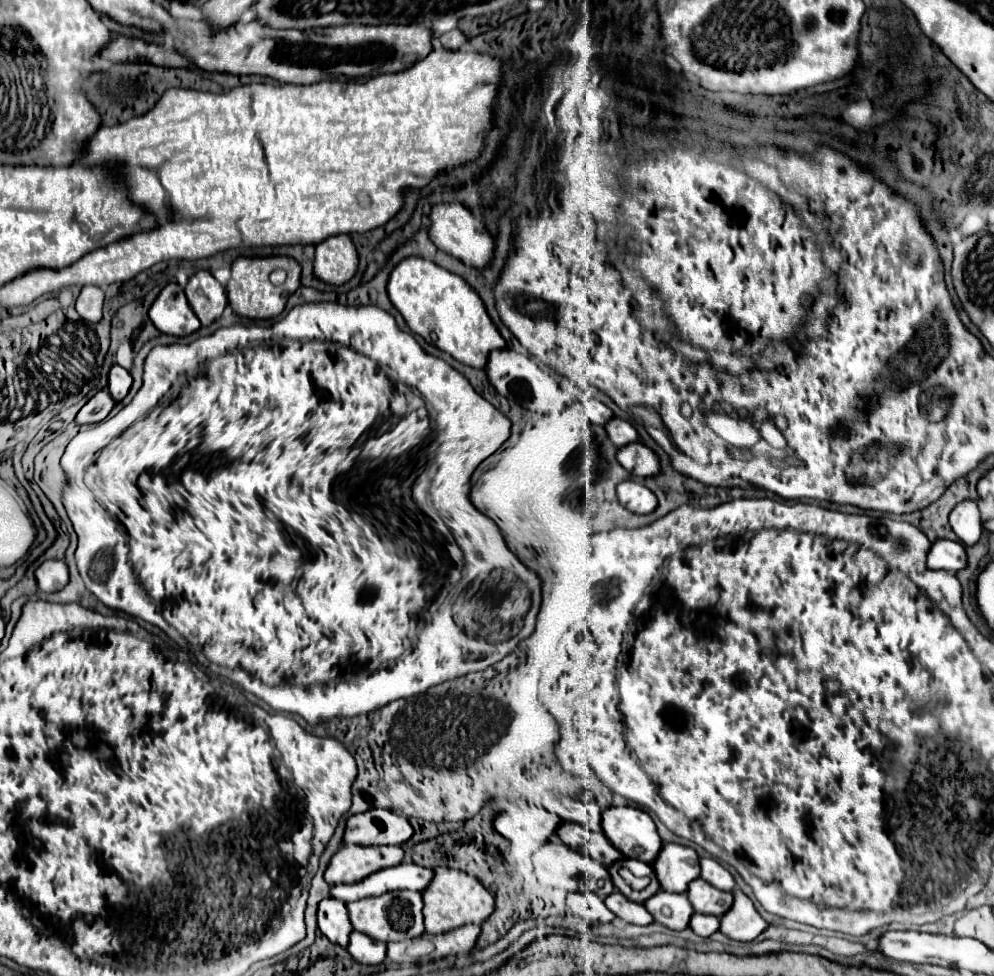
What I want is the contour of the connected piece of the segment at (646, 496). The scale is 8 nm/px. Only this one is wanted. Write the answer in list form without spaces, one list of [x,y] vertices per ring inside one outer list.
[[[635,480],[621,482],[617,486],[617,496],[619,496],[619,502],[635,514],[649,514],[657,506],[655,494],[647,486],[643,486]]]

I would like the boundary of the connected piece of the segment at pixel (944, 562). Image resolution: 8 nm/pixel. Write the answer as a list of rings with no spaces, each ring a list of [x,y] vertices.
[[[937,540],[937,544],[931,544],[927,566],[957,572],[967,564],[965,546],[955,540]]]

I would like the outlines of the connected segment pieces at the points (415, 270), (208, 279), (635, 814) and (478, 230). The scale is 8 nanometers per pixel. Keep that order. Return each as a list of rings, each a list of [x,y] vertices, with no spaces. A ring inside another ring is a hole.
[[[419,256],[403,258],[389,274],[387,294],[411,332],[433,342],[439,350],[467,366],[485,368],[487,354],[495,348],[505,348],[505,340],[487,316],[477,292],[461,276],[433,264],[431,260]],[[431,332],[435,332],[435,340]]]
[[[199,270],[189,278],[185,296],[203,326],[219,318],[227,306],[227,290],[207,270]]]
[[[607,808],[601,826],[611,844],[625,858],[637,858],[651,864],[661,850],[661,838],[651,816],[639,808]]]
[[[435,204],[431,208],[429,220],[431,220],[429,238],[439,250],[459,258],[461,262],[465,262],[467,266],[473,266],[473,268],[483,268],[489,260],[492,260],[493,238],[491,238],[489,230],[485,228],[485,224],[481,220],[477,220],[465,206],[461,206],[461,204]]]

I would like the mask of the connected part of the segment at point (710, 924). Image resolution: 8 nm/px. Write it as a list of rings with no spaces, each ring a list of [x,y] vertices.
[[[695,912],[695,914],[691,916],[689,926],[693,928],[695,934],[707,938],[707,936],[711,936],[713,932],[719,930],[719,918],[717,918],[717,916],[705,916],[705,914],[697,914],[697,912]]]

